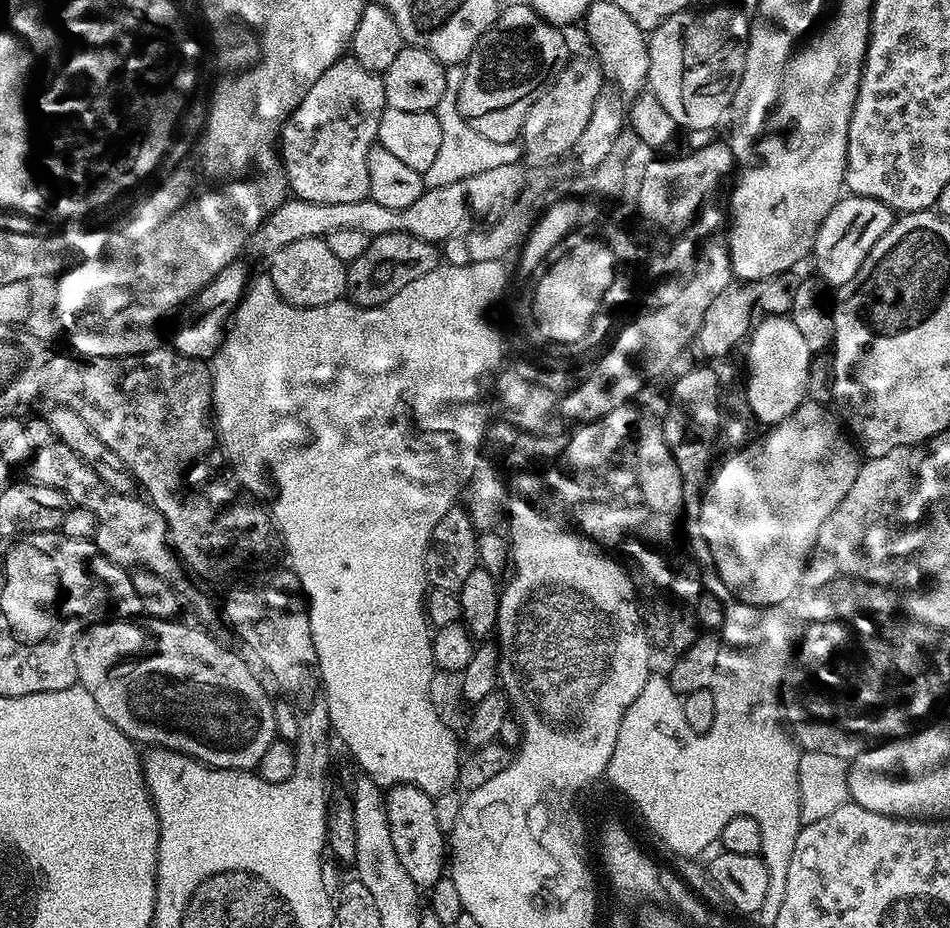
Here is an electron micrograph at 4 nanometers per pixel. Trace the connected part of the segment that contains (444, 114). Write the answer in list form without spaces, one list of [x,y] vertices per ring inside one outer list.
[[[452,66],[446,71],[446,90],[442,94],[442,102],[438,102],[434,110],[438,118],[438,127],[442,129],[442,143],[430,170],[422,174],[425,189],[450,186],[450,182],[462,182],[462,178],[470,178],[470,174],[482,174],[482,170],[494,170],[497,166],[521,163],[522,144],[519,139],[510,142],[490,142],[490,138],[482,138],[478,130],[470,130],[456,105],[463,77],[463,67]]]

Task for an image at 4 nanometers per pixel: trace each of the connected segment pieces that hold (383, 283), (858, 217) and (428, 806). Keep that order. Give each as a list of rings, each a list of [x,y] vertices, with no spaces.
[[[391,232],[369,239],[368,249],[357,260],[348,265],[347,295],[351,303],[360,308],[373,308],[385,304],[402,286],[414,282],[414,278],[422,278],[422,274],[430,274],[430,270],[439,268],[442,263],[442,252],[429,240],[414,238],[405,232]]]
[[[845,195],[832,207],[830,214],[826,214],[816,235],[812,247],[812,256],[816,260],[815,275],[832,290],[838,290],[843,284],[850,282],[850,278],[858,274],[858,266],[866,262],[866,254],[874,250],[874,242],[878,242],[878,238],[882,238],[882,234],[890,230],[893,219],[892,208],[874,198]]]
[[[412,784],[391,785],[384,798],[386,818],[390,822],[390,838],[394,838],[398,862],[406,866],[406,874],[410,874],[410,878],[420,890],[434,887],[446,872],[446,834],[438,828],[434,806],[433,797]]]

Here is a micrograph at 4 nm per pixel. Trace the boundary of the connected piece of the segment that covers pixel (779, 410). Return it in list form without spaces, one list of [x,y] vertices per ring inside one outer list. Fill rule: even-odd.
[[[764,316],[761,321],[753,327],[746,341],[748,389],[744,396],[748,399],[747,411],[757,421],[760,419],[764,426],[771,426],[782,422],[782,418],[790,418],[790,414],[794,414],[794,410],[804,403],[808,394],[806,378],[810,374],[814,353],[810,346],[806,346],[798,326],[794,326],[788,316]]]

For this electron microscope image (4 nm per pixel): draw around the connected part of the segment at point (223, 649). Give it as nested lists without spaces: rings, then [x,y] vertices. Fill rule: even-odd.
[[[109,618],[101,623],[90,625],[76,639],[74,646],[74,666],[79,687],[86,689],[94,698],[98,710],[102,710],[102,714],[106,714],[106,718],[110,718],[110,722],[114,722],[114,726],[118,726],[118,730],[122,730],[122,734],[126,734],[137,745],[148,744],[147,746],[152,748],[165,748],[208,764],[211,768],[255,769],[262,762],[262,754],[266,754],[266,750],[270,750],[270,746],[278,739],[274,722],[273,697],[268,697],[267,690],[260,685],[260,680],[252,673],[251,666],[238,653],[231,652],[224,644],[219,644],[203,627],[195,623],[183,624],[182,621],[183,619],[180,618],[175,620],[148,618],[143,621],[145,624],[136,624],[140,622],[132,618]]]

